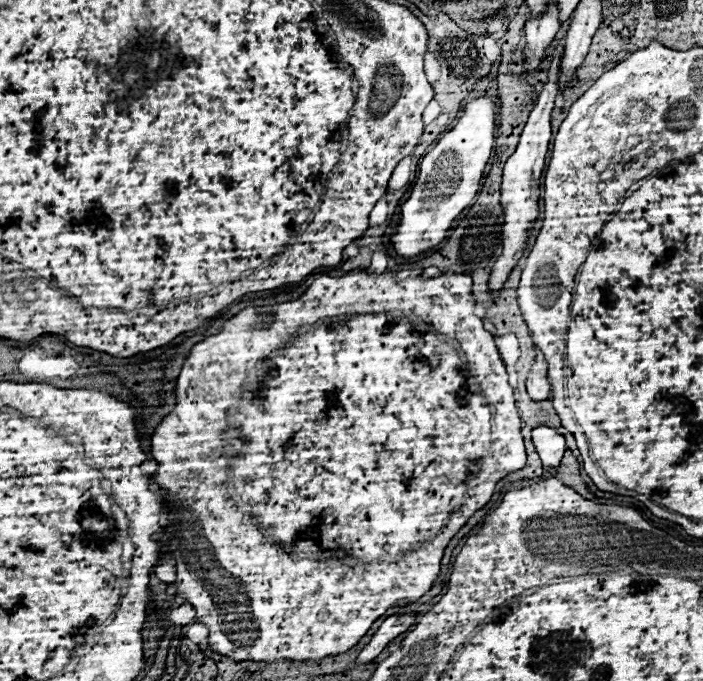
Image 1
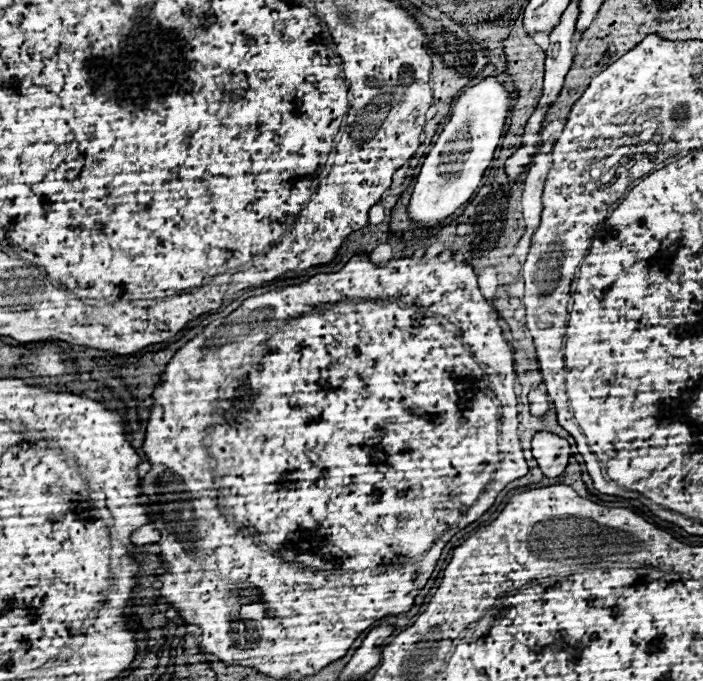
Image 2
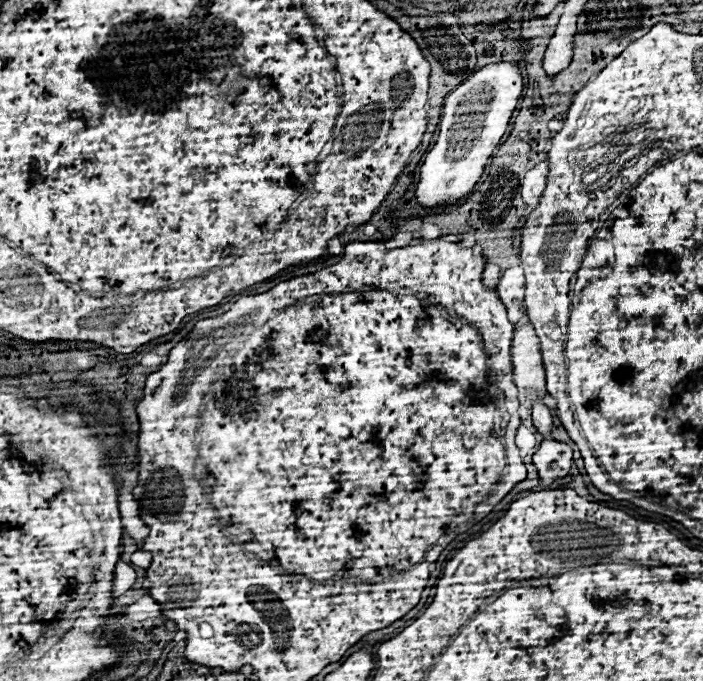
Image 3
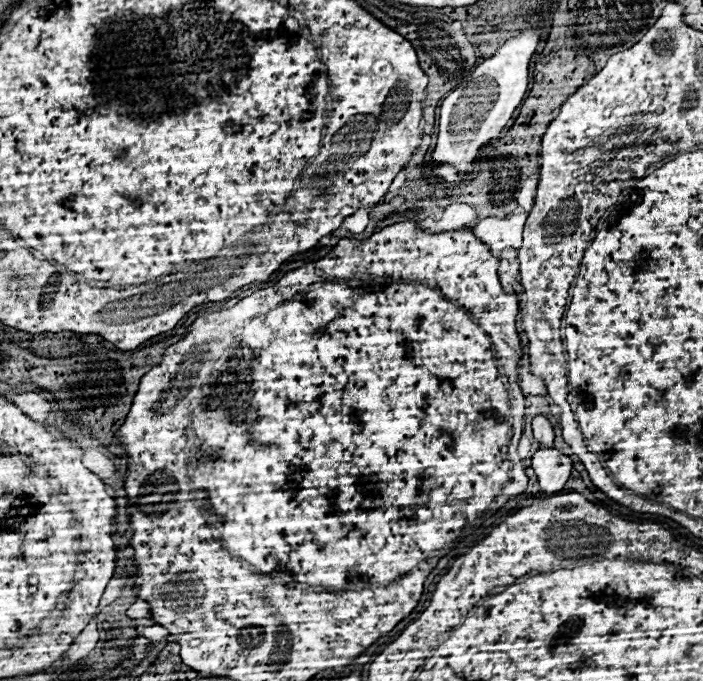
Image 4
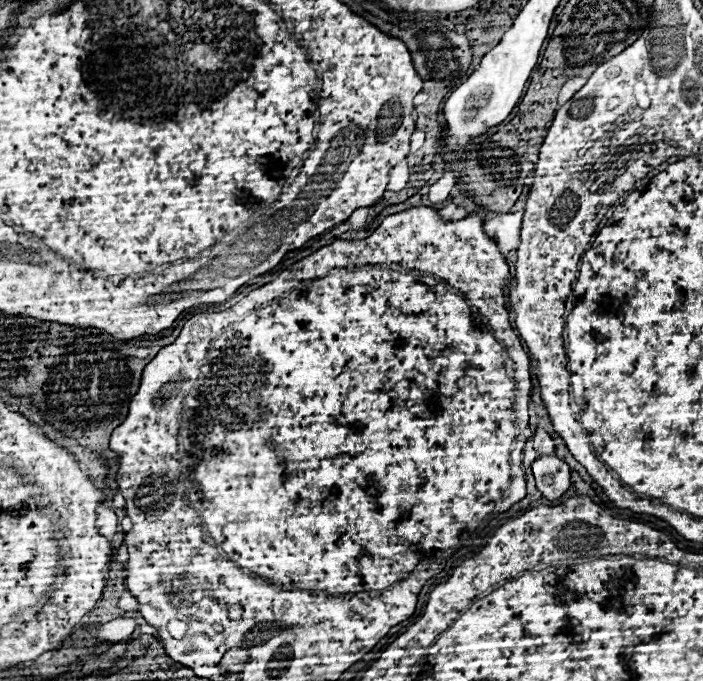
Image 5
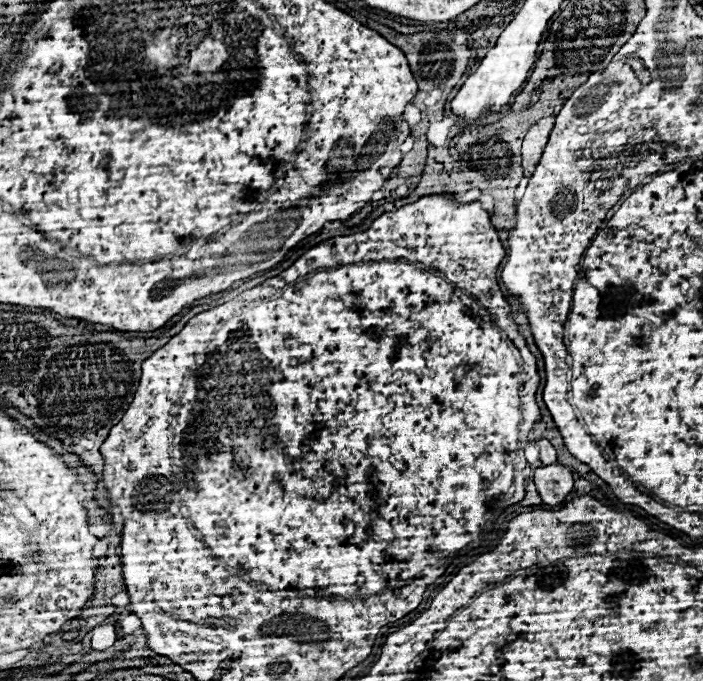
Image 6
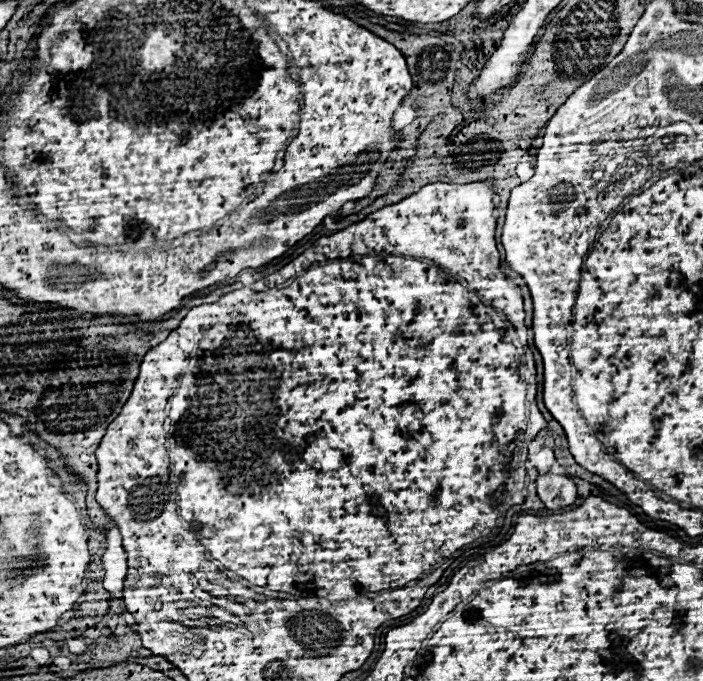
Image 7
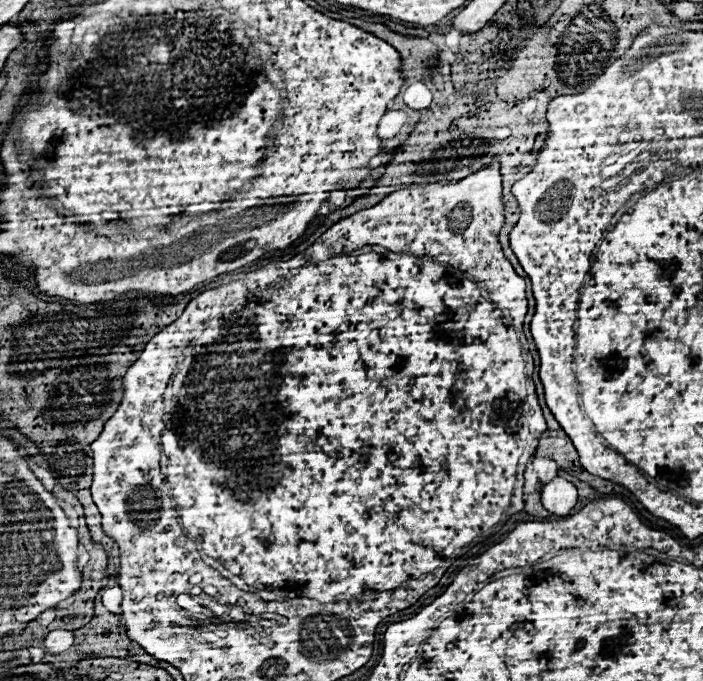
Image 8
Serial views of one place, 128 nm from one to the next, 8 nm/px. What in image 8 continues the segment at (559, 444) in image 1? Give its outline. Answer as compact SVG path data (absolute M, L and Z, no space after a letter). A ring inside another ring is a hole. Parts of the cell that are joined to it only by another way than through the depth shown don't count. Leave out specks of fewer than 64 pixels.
M558 476L550 484L542 486L542 502L550 514L566 516L578 502L576 486Z

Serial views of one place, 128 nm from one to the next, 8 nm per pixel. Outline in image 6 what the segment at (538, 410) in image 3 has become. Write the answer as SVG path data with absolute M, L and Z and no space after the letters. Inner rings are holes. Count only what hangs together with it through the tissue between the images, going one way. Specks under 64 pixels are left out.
M538 440L538 446L540 446L542 464L552 464L557 461L557 451L548 440Z

